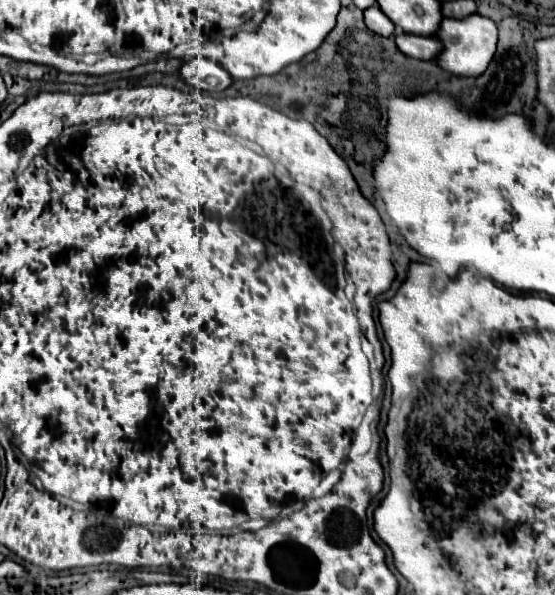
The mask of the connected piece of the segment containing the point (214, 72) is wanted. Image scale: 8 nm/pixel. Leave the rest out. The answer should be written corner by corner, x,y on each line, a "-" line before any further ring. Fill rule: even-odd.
195,57
181,67
181,77
185,83
191,87
205,91
205,93
221,93
225,91
233,79
221,69
221,65
205,59
205,57

